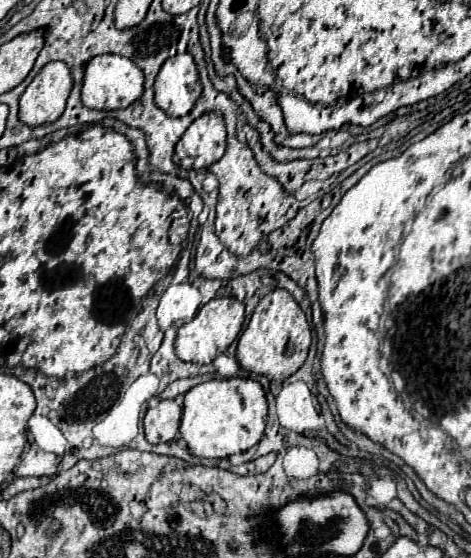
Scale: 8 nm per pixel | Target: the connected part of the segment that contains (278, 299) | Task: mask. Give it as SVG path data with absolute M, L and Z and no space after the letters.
M273 290L257 304L249 326L241 334L237 344L237 360L239 366L247 372L285 382L303 366L309 352L309 344L311 328L303 310L299 308L299 304L295 304L293 296L287 290Z

